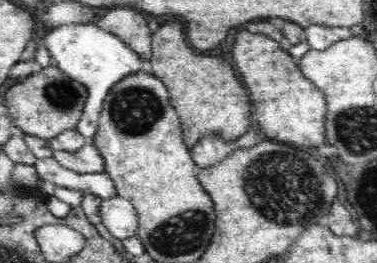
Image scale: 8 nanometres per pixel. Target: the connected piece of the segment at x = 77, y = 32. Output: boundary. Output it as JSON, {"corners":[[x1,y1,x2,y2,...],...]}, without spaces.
{"corners":[[71,23,67,27,57,27,45,37,44,47,52,58,51,66,56,66,60,73,81,83,86,89,87,100,76,128,85,136,87,142,91,142,95,135,105,96,113,84,127,75,148,69,145,61,135,52,127,48,115,35,97,25]]}

